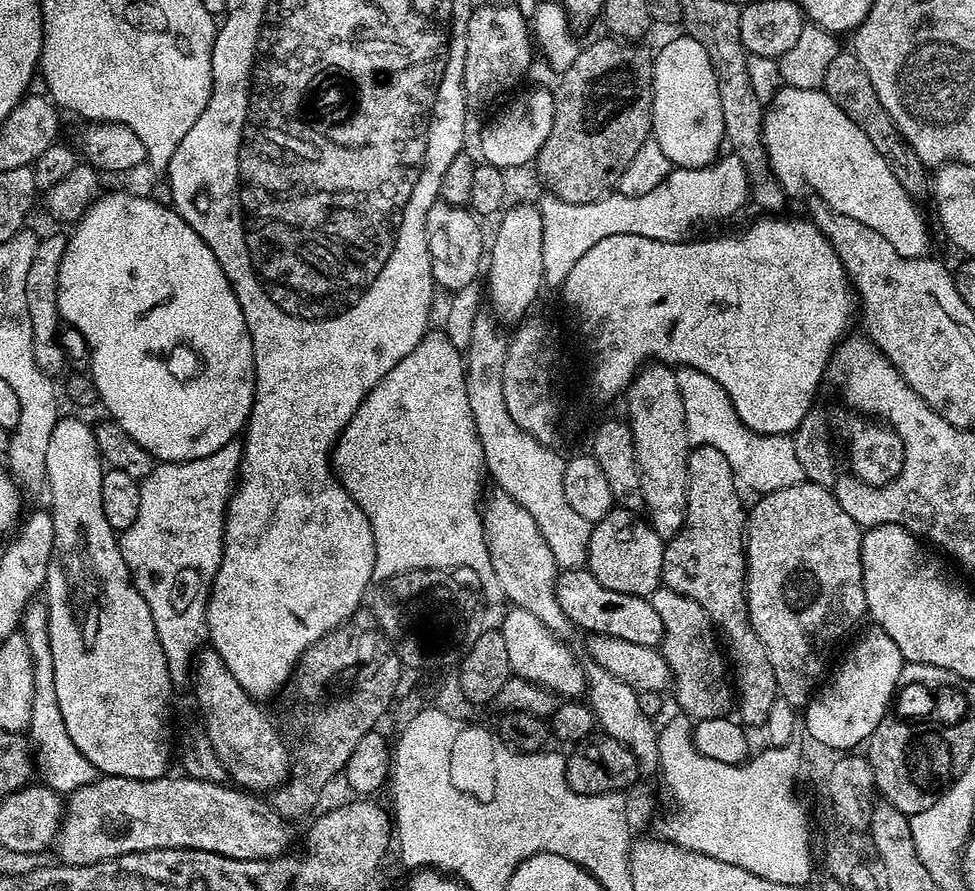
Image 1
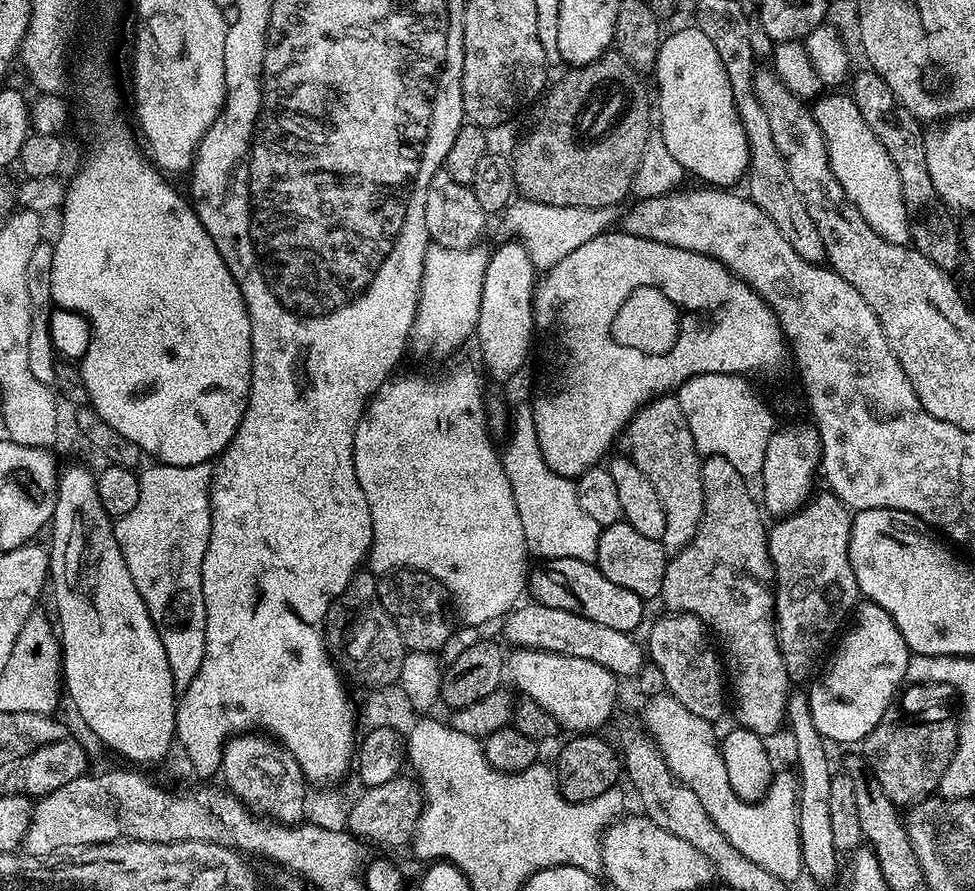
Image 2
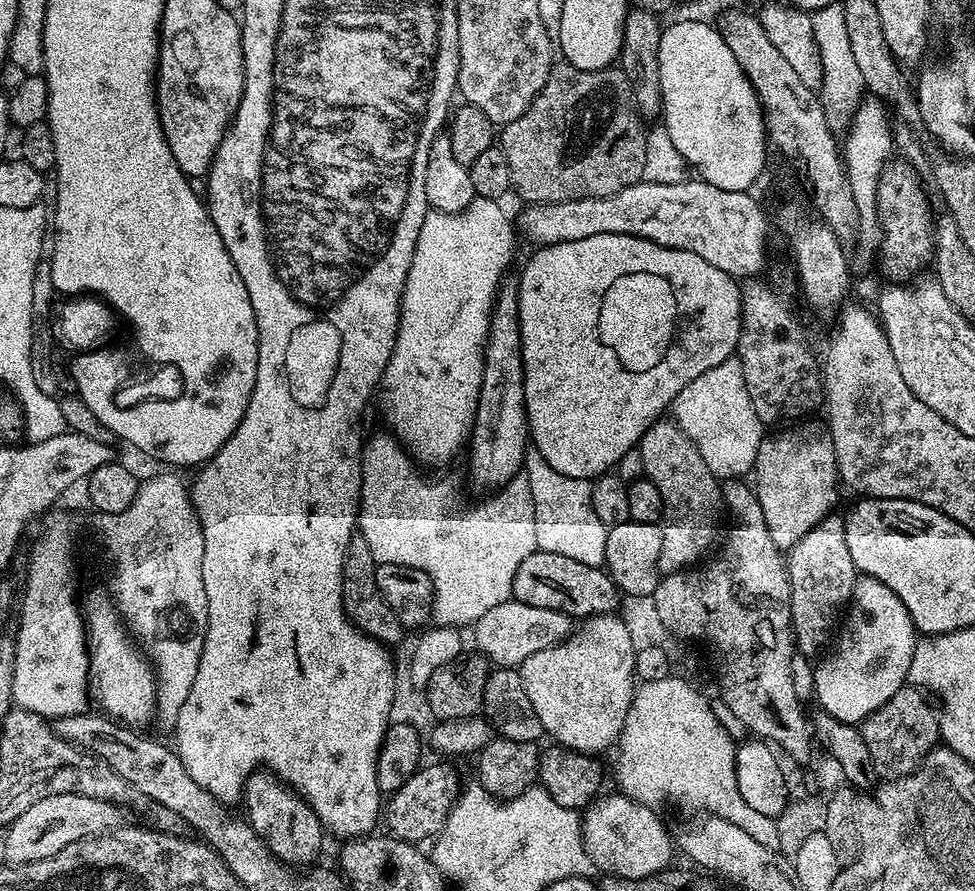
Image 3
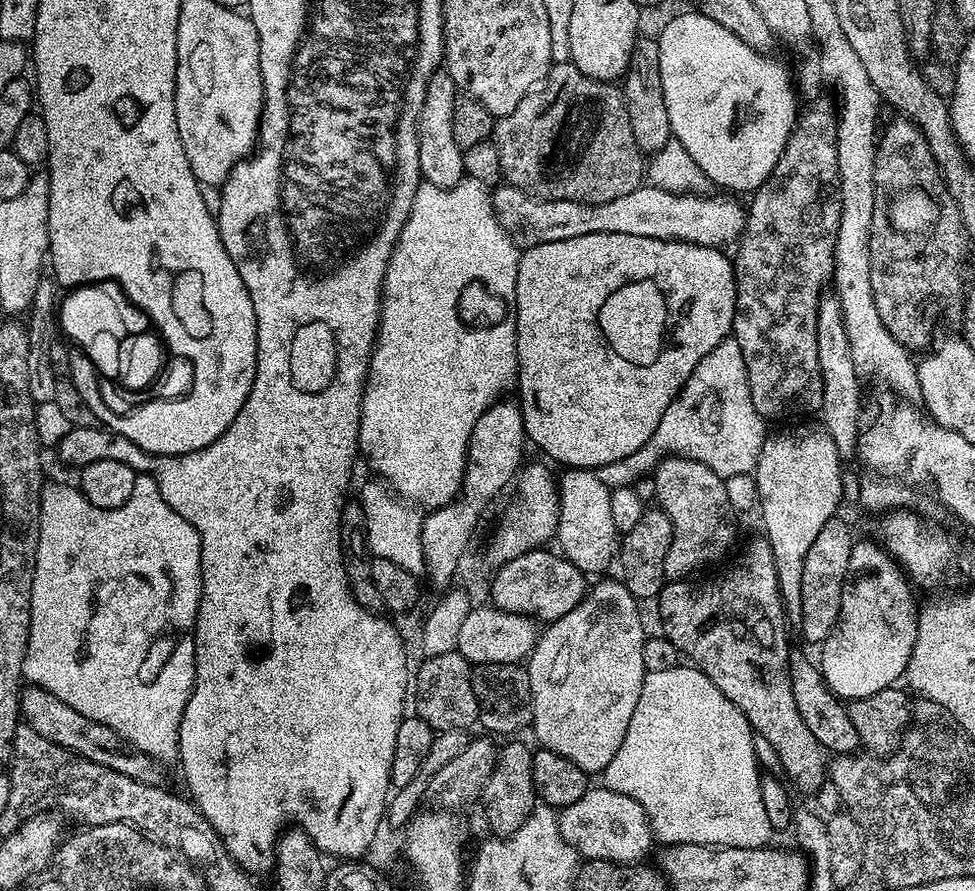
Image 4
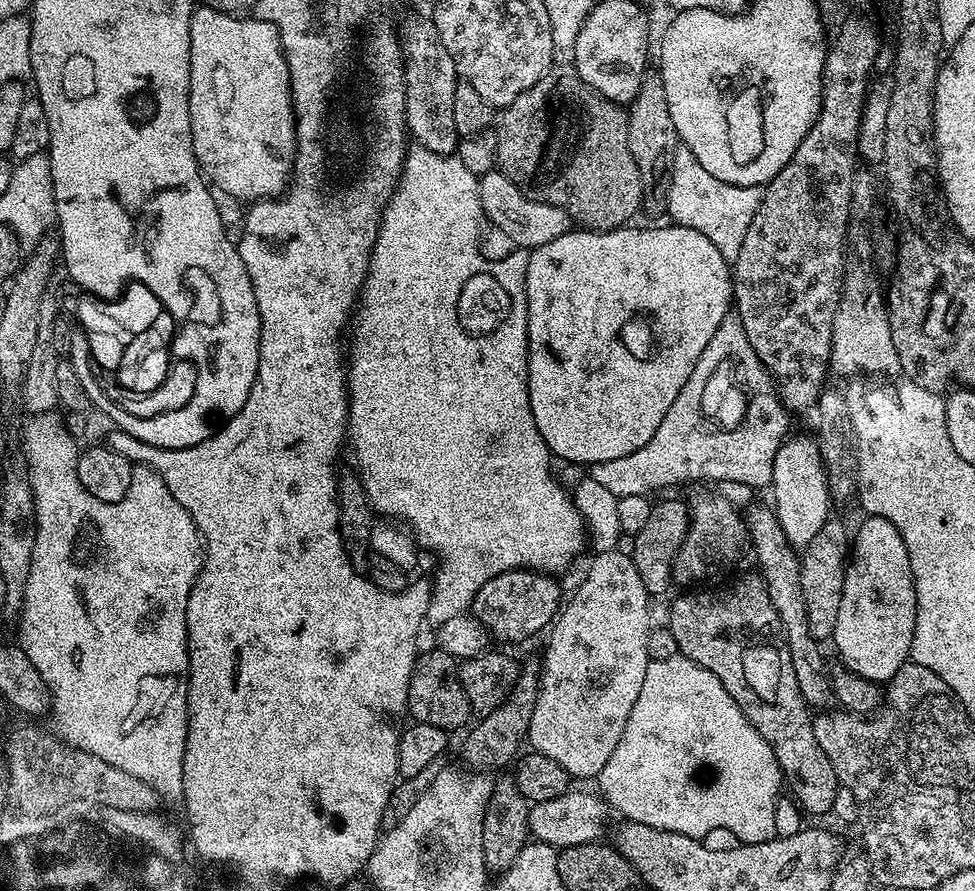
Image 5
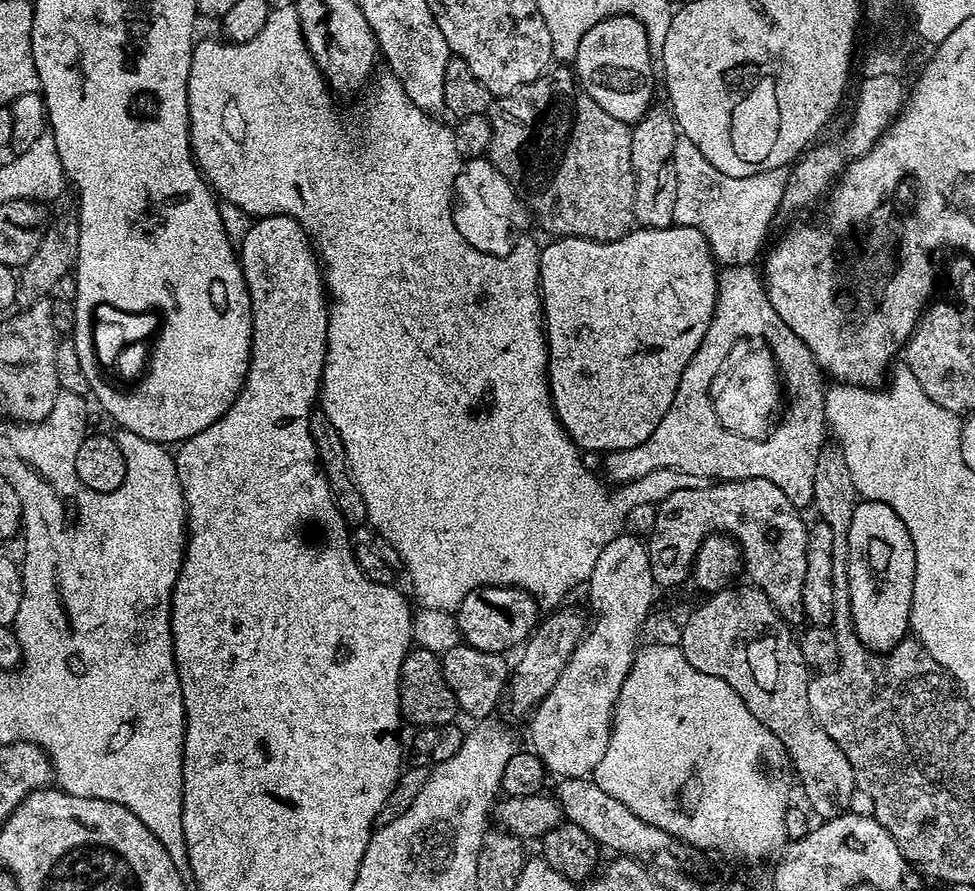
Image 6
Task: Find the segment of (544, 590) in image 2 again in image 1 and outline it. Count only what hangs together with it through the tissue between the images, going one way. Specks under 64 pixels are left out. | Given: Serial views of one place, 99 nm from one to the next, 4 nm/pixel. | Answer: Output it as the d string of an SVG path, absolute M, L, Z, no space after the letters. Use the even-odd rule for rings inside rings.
M583 567L570 568L557 575L556 597L569 621L585 628L585 633L622 638L622 642L634 642L647 648L656 648L663 639L662 618L658 618L651 599L606 590Z

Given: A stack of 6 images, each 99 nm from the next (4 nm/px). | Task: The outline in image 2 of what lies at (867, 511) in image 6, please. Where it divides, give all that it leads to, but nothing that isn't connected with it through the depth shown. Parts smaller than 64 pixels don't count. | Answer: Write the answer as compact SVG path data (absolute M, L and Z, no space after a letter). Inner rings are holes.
M871 602L861 603L855 609L854 620L855 616L856 625L848 633L846 633L847 631L843 633L844 641L842 641L842 636L839 641L840 649L837 650L832 665L825 670L824 677L813 688L807 689L814 726L818 730L818 734L833 745L835 745L834 743L859 745L868 737L870 730L874 730L874 726L878 726L881 718L889 715L891 708L888 707L894 704L905 683L904 675L910 655L906 646L906 638L902 638L902 630L898 630L894 618L889 612L882 610L882 606Z

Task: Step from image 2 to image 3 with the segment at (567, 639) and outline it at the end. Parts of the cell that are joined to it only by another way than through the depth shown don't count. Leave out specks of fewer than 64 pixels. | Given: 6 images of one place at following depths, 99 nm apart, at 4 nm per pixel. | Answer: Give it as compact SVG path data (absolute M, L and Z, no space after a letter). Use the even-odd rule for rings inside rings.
M510 599L494 606L494 610L486 610L486 614L476 620L474 631L475 647L481 656L488 657L493 665L501 668L516 668L523 660L530 658L530 654L538 654L538 650L546 650L567 640L574 631L574 620L567 612L526 606Z

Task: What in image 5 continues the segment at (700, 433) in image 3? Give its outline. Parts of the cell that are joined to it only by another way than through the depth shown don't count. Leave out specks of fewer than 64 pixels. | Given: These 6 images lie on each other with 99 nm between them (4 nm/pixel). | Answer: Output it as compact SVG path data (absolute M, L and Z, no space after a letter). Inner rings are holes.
M729 314L718 330L714 330L714 338L706 342L702 358L698 358L694 370L690 370L690 378L686 378L686 386L682 386L678 398L674 398L674 406L666 410L666 418L662 418L658 430L654 430L654 438L650 438L642 450L634 450L634 454L626 454L626 458L616 460L614 491L617 497L630 498L630 494L651 497L652 492L659 488L684 484L687 480L746 482L746 486L753 490L767 489L771 485L775 452L789 435L790 416L774 391L772 378L764 369L764 363L747 358L740 364L744 371L742 384L747 392L748 409L744 421L737 428L721 428L700 409L702 390L706 390L713 379L716 367L727 356L738 355L740 348L748 348L746 330L742 330L739 316Z

